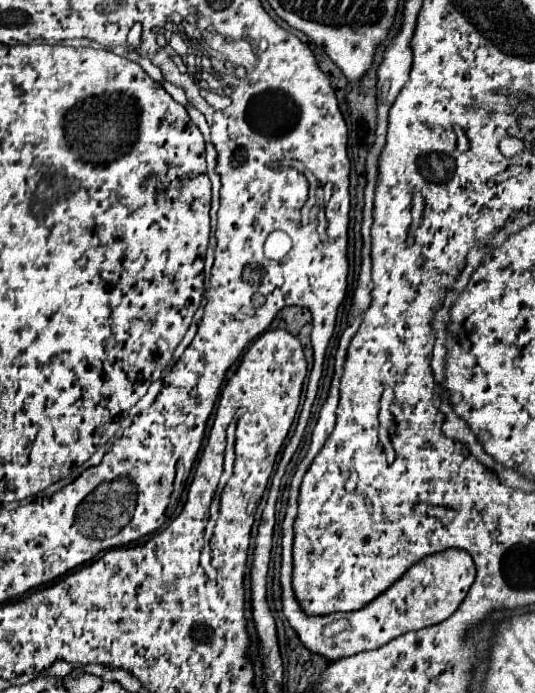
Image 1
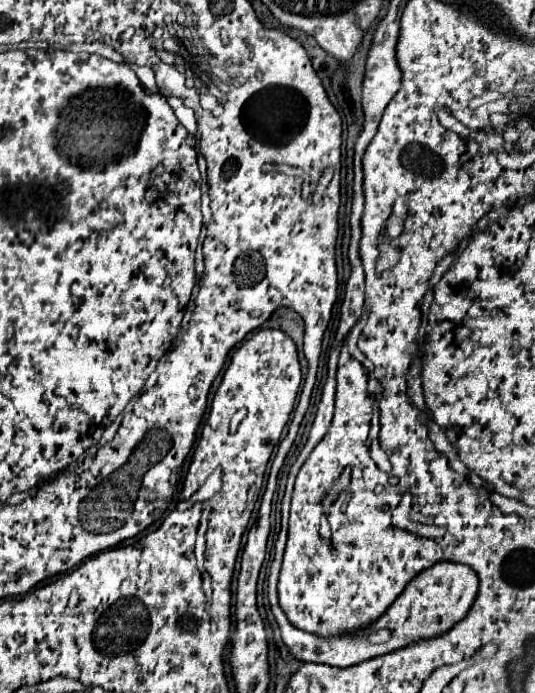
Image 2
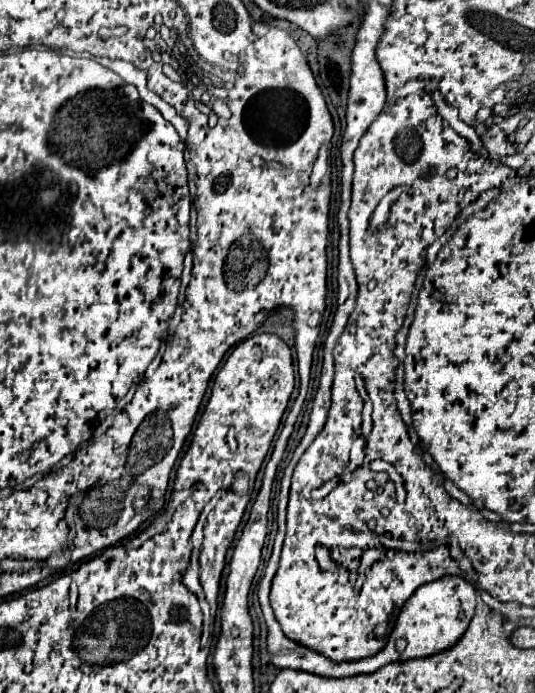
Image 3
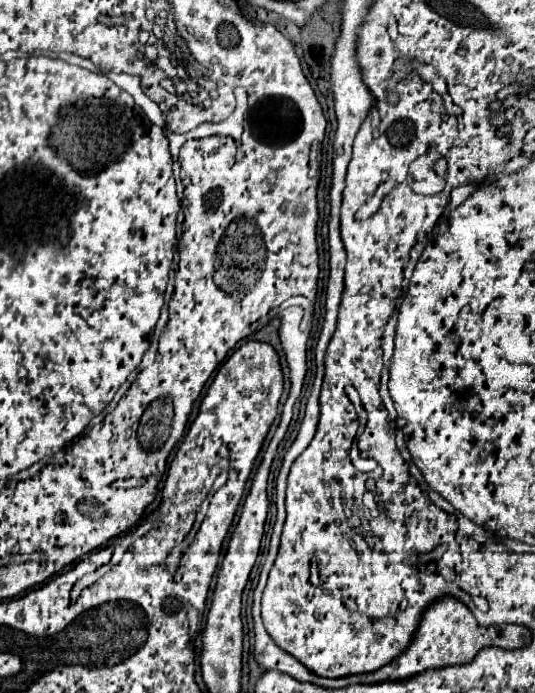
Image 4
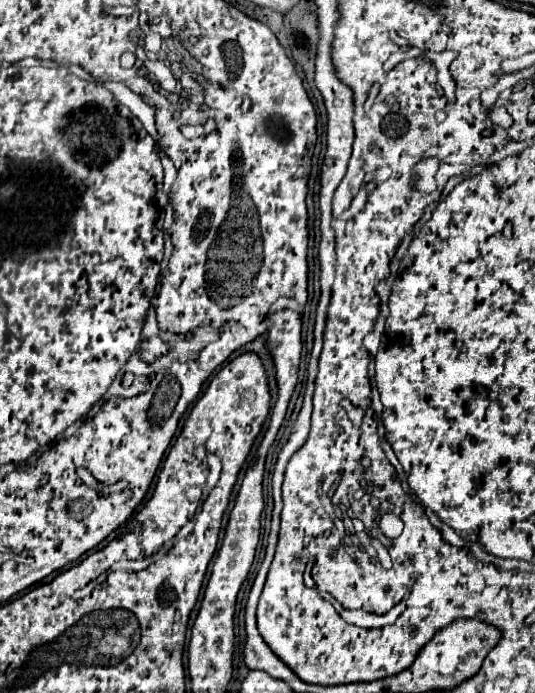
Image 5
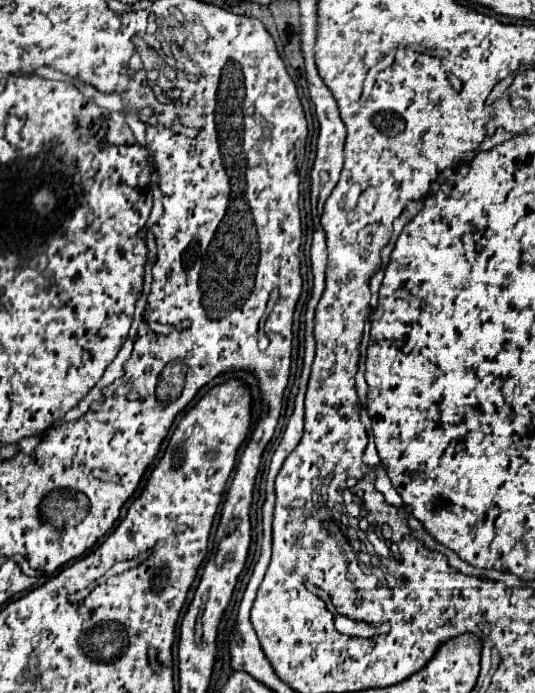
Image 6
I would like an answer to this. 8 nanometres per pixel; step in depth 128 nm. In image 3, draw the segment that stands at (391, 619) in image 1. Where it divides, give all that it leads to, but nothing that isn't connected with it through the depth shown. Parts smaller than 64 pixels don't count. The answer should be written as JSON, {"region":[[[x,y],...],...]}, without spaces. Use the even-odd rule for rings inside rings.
{"region":[[[444,576],[438,580],[426,582],[402,606],[402,610],[390,630],[386,646],[380,652],[360,660],[356,666],[356,674],[374,672],[376,668],[382,668],[384,664],[390,664],[396,660],[432,656],[440,650],[450,648],[452,644],[456,644],[456,640],[468,628],[468,622],[474,614],[474,606],[476,606],[476,590],[462,576]]]}

